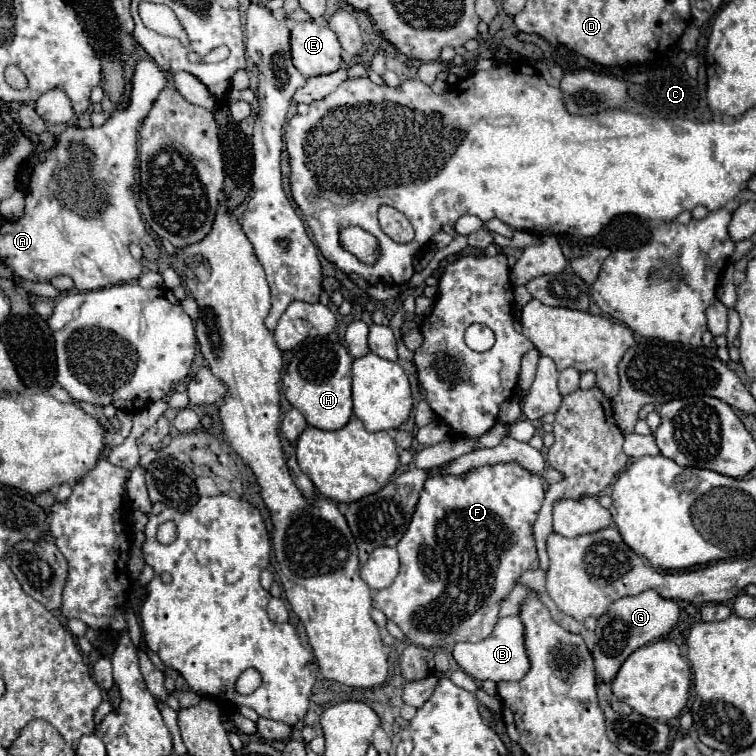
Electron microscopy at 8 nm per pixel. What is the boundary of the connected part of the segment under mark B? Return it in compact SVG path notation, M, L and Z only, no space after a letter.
M502 617L496 623L490 637L478 643L456 643L452 649L452 657L476 681L484 681L484 679L490 679L494 683L520 681L530 669L530 663L524 651L524 625L518 617Z

